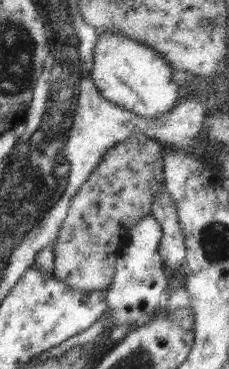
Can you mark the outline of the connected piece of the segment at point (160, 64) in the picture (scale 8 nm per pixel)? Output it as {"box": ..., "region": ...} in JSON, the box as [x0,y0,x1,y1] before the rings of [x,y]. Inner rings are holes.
{"box":[92,32,183,120],"region":[[[102,32],[98,36],[92,81],[106,100],[149,120],[163,118],[183,95],[182,88],[173,80],[172,68],[156,51],[120,34]]]}

